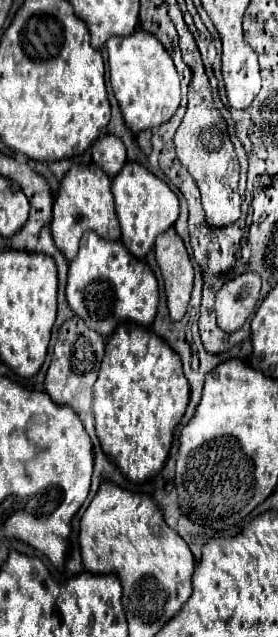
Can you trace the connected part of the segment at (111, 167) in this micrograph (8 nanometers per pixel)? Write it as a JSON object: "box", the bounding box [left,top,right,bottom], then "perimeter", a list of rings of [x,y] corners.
{"box":[92,136,126,178],"perimeter":[[[104,136],[92,146],[92,160],[114,178],[126,162],[126,148],[118,136]]]}

